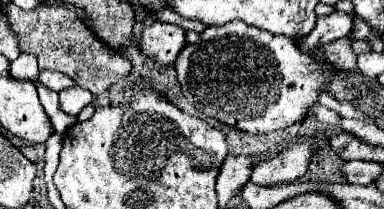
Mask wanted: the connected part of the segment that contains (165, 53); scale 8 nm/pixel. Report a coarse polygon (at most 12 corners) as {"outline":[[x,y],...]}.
{"outline":[[153,21],[139,45],[155,63],[173,65],[185,29]]}

